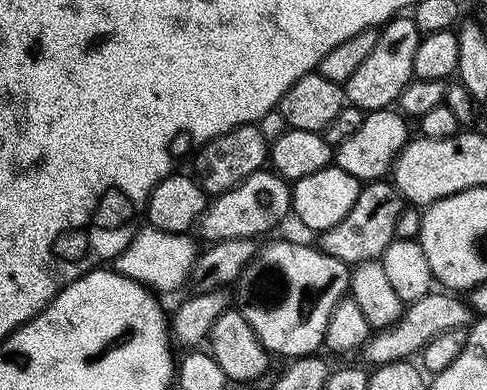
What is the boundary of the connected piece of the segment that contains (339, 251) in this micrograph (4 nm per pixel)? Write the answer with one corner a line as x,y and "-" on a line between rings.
364,183
360,187
357,202
353,202
353,210
349,210
349,214
345,214
345,218
341,218
341,222
337,222
337,226
318,233
317,247
319,251
337,258
338,261
348,266
369,260
379,260
383,251
395,239
395,227
404,207
403,195
395,189
394,183

